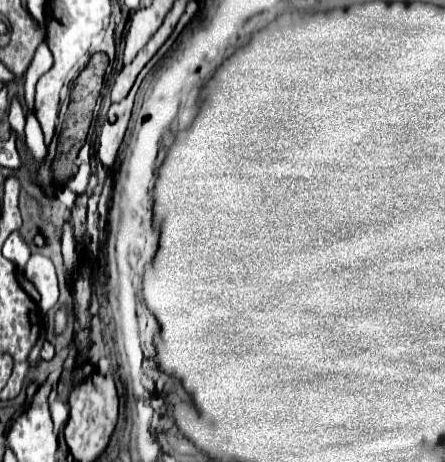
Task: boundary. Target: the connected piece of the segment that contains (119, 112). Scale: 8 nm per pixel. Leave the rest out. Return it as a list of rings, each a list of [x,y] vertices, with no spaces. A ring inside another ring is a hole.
[[[177,27],[177,31],[171,35],[171,39],[157,51],[155,59],[145,67],[145,71],[141,71],[141,75],[137,77],[137,83],[133,85],[133,89],[131,89],[131,93],[127,95],[127,99],[123,99],[121,103],[113,103],[113,105],[109,107],[109,111],[107,111],[105,119],[103,119],[103,127],[101,127],[101,135],[99,135],[99,153],[97,153],[99,161],[101,161],[107,169],[113,167],[115,157],[117,157],[117,151],[119,151],[119,147],[121,147],[121,143],[123,143],[123,137],[125,137],[125,131],[127,131],[127,123],[129,123],[129,115],[131,115],[131,107],[133,107],[133,97],[135,97],[135,91],[137,91],[141,79],[145,77],[145,73],[149,71],[149,67],[151,67],[159,57],[163,57],[163,53],[173,45],[173,41],[175,41],[177,35],[179,35],[179,27]]]

